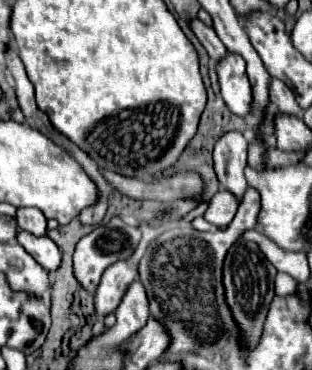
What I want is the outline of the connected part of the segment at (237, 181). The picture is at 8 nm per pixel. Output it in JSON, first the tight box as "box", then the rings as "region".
{"box":[214,132,248,200],"region":[[[226,132],[214,146],[214,168],[220,186],[234,192],[240,200],[248,186],[244,178],[248,140],[242,132]]]}

